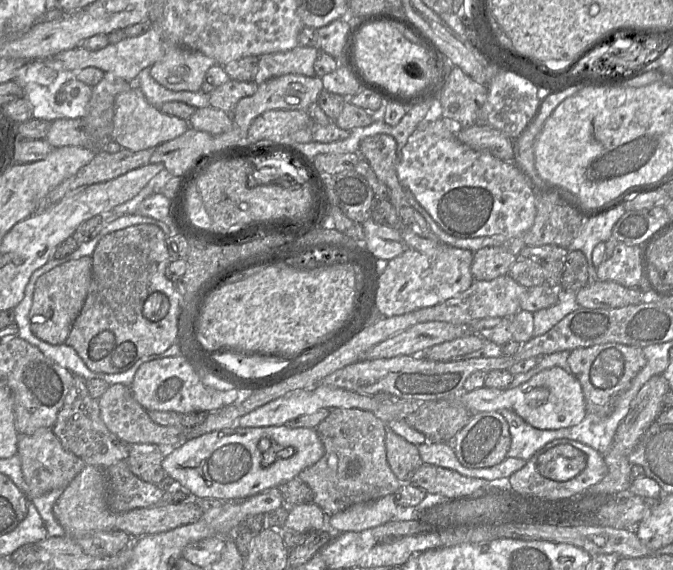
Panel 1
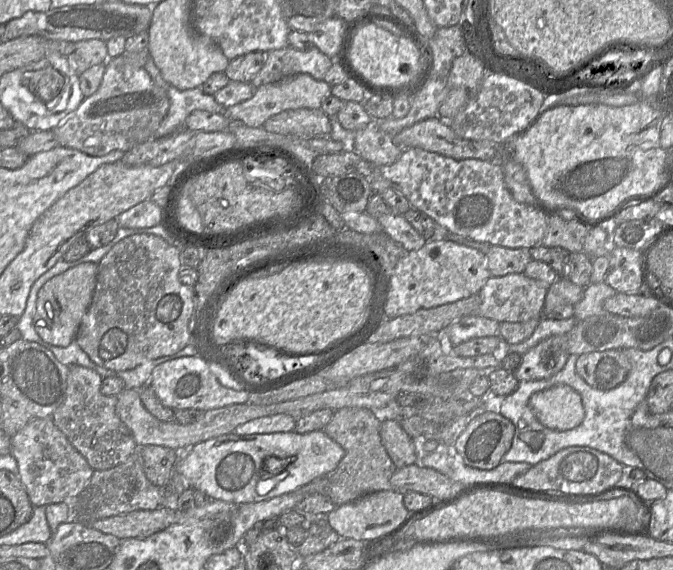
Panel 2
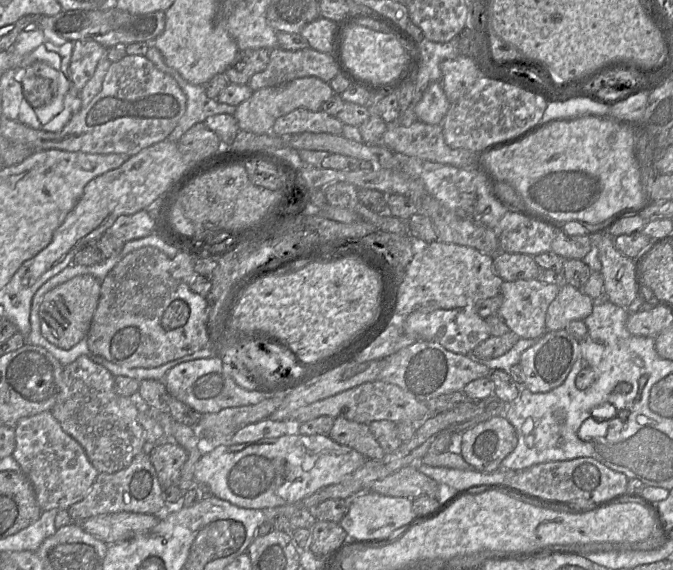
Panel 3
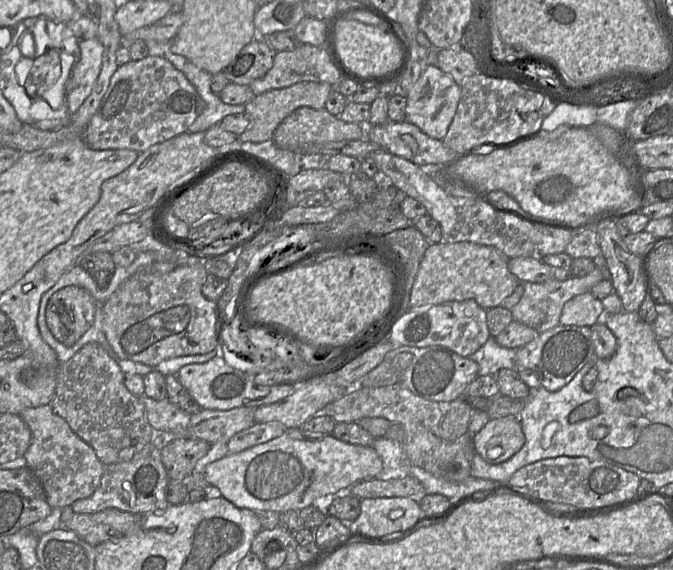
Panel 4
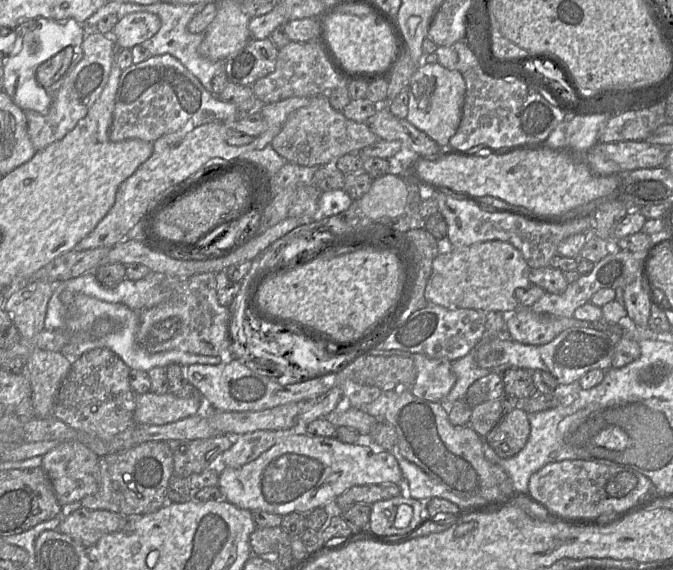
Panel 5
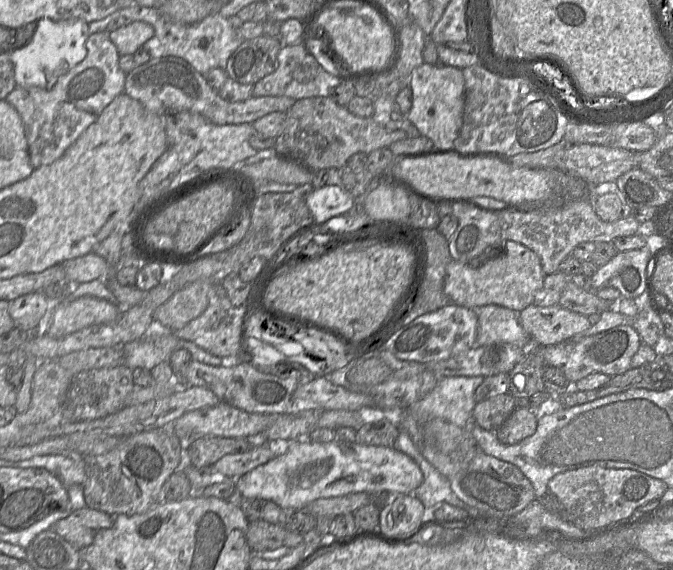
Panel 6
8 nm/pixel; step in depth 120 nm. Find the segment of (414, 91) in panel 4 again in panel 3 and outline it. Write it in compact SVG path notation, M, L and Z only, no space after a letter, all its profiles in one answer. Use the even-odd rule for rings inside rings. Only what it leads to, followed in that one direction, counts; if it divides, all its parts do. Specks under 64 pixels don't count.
M432 82L425 89L421 100L414 107L414 118L431 125L442 125L450 107L441 82Z

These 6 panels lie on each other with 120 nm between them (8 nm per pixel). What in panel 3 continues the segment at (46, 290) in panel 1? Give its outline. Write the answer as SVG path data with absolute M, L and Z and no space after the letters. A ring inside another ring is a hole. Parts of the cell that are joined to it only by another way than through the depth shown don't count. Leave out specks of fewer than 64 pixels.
M83 274L56 286L48 291L39 307L39 320L42 335L53 345L68 350L87 336L93 314L100 297L101 281Z

